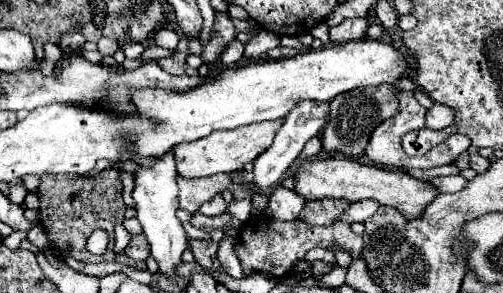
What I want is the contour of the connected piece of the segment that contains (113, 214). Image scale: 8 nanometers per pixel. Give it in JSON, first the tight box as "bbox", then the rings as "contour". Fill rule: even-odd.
{"bbox":[37,168,125,262],"contour":[[[105,168],[97,176],[67,176],[67,174],[47,174],[41,176],[37,196],[41,200],[41,224],[57,252],[61,256],[73,256],[81,262],[111,262],[113,260],[113,226],[123,222],[125,202],[123,184],[117,168]],[[93,230],[105,230],[109,234],[109,246],[105,254],[97,256],[85,248],[85,242]]]}

